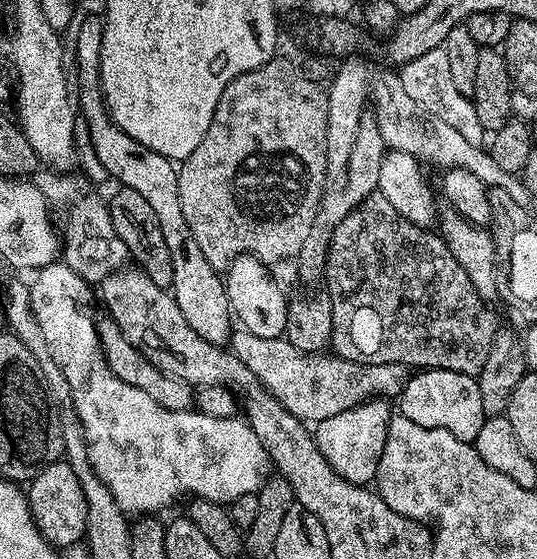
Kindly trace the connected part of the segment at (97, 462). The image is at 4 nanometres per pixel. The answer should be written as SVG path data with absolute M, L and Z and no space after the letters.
M49 263L35 272L36 280L30 283L28 292L30 305L34 321L46 339L46 349L50 349L50 357L54 357L58 369L62 369L62 377L66 377L66 385L72 394L70 407L84 430L90 465L106 489L110 489L121 510L132 517L143 517L160 513L175 499L205 498L206 501L230 505L238 497L255 495L269 478L270 464L266 449L262 449L262 441L254 437L254 429L250 429L247 421L240 417L219 419L195 409L162 409L162 405L146 397L142 389L134 389L134 385L126 385L126 381L114 377L100 348L97 320L88 312L88 302L94 299L93 288L91 291L87 281L78 272L71 271L76 269L63 267L62 263Z

